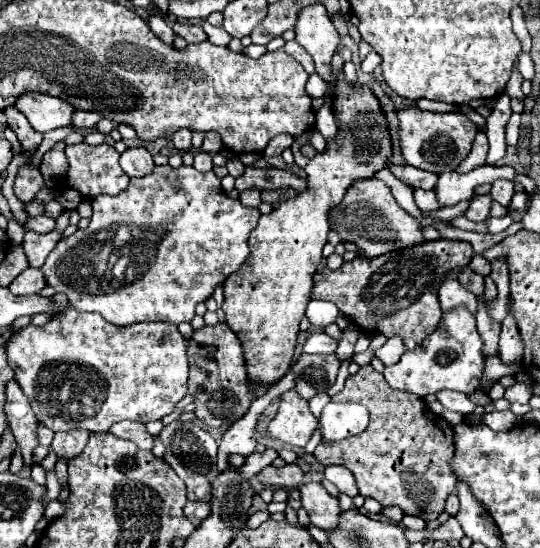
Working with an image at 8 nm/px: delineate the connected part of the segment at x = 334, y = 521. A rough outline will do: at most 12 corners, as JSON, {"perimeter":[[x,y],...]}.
{"perimeter":[[320,483],[300,487],[310,523],[328,531],[338,525],[338,499]]}

